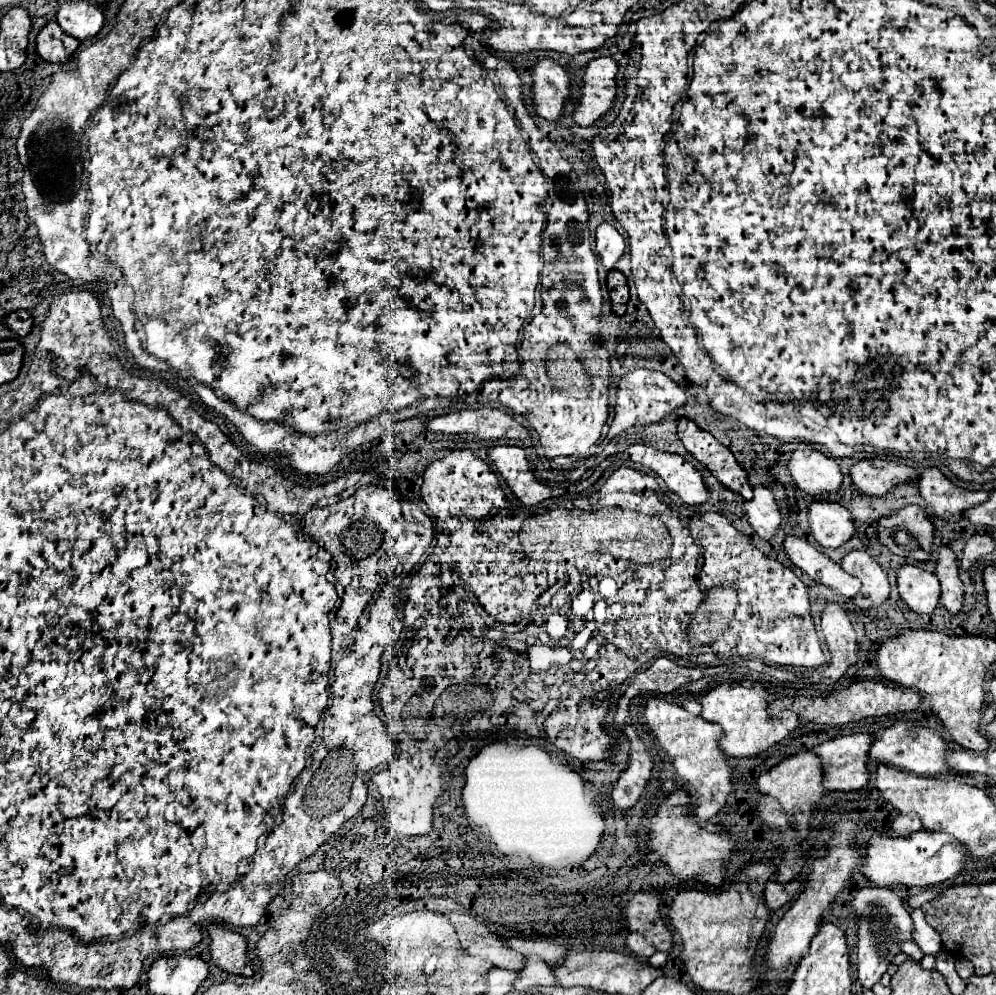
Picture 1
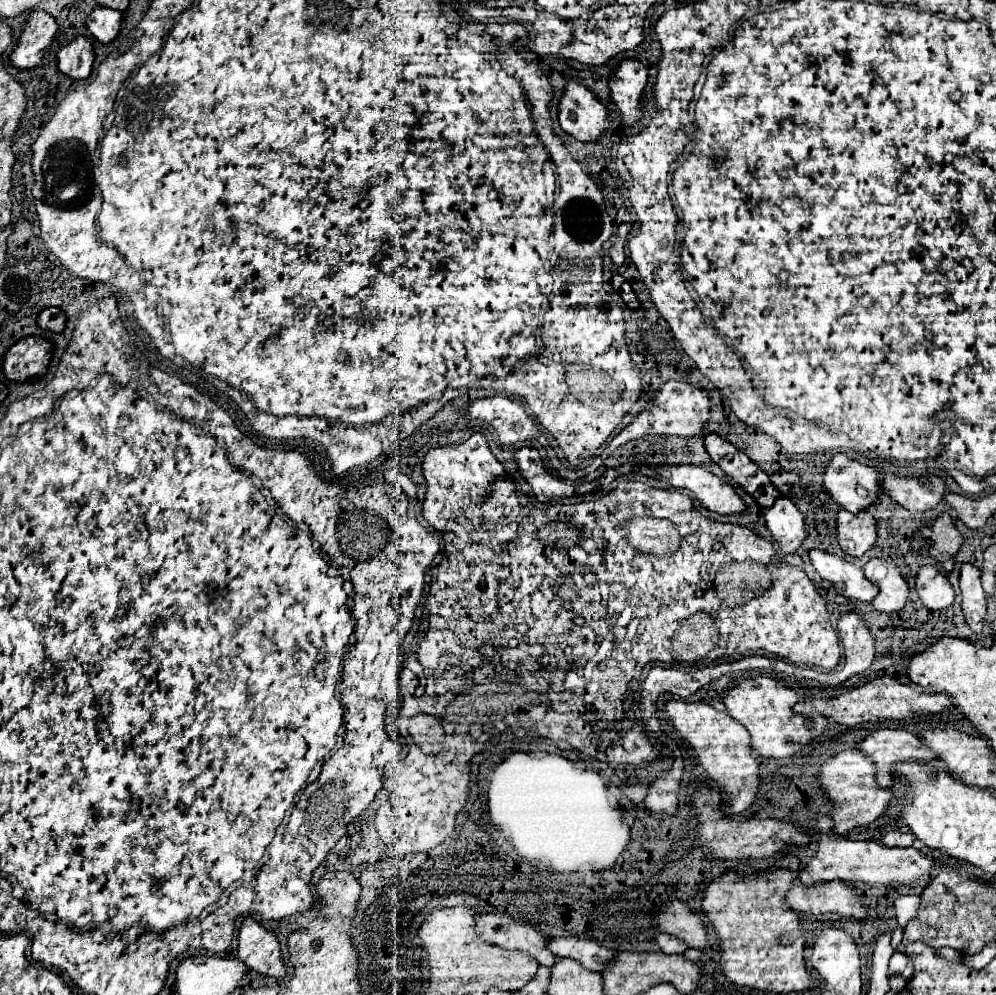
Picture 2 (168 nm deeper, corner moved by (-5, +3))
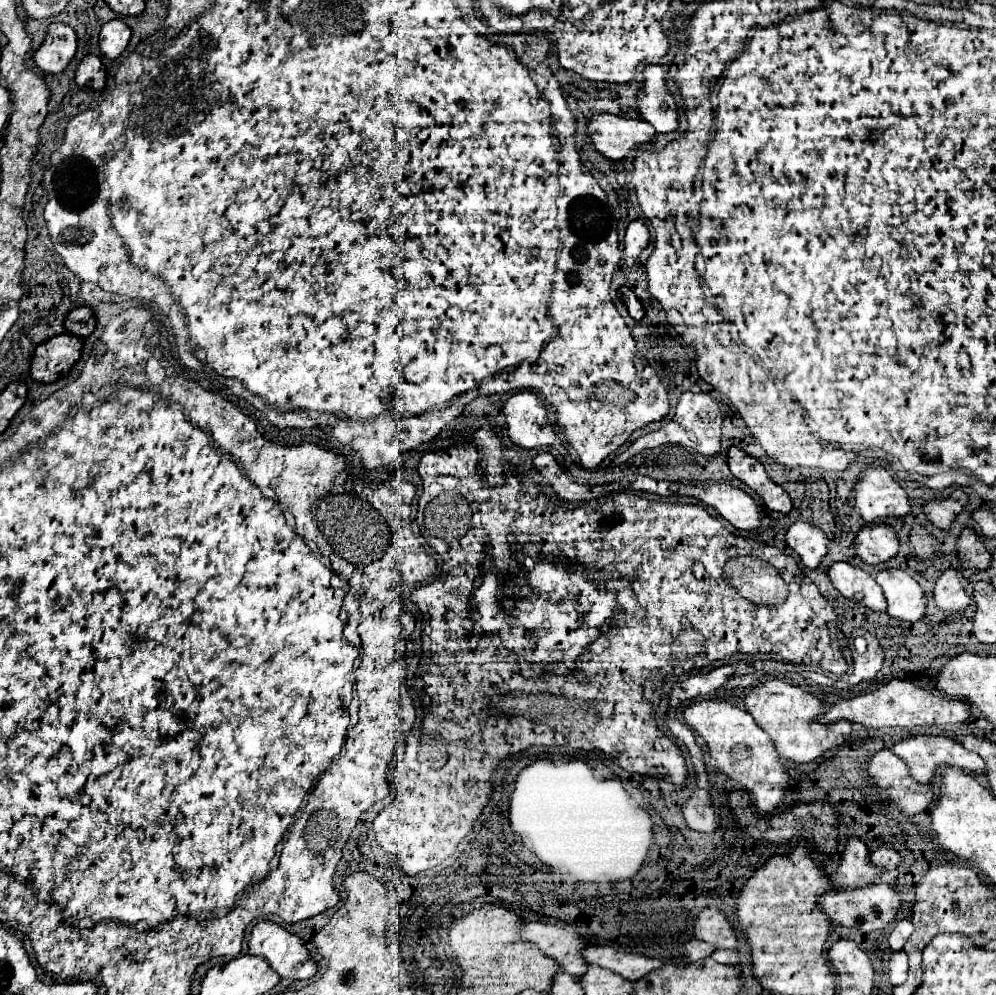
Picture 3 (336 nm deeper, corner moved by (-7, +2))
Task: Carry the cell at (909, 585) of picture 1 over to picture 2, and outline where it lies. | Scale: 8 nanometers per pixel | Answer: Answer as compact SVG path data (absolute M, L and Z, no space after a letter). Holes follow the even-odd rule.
M921 567L915 579L919 599L929 609L945 609L953 603L955 593L939 567Z

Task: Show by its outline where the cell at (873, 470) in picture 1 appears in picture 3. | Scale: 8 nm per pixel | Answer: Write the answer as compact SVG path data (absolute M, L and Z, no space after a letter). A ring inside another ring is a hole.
M961 492L959 496L951 496L951 498L945 498L945 500L935 500L935 502L929 502L925 504L925 514L927 518L937 526L937 528L951 528L951 522L963 512L965 504L969 502L969 494L963 498L965 494Z

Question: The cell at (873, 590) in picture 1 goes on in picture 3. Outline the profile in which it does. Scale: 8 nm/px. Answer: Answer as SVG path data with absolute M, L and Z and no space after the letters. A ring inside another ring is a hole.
M883 570L875 576L887 598L887 614L897 620L917 622L927 614L923 588L903 570Z

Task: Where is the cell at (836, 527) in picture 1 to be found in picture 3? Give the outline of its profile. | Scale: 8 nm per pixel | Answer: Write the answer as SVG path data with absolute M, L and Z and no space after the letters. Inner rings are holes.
M865 526L855 540L857 554L867 564L881 564L899 554L897 532L891 526Z

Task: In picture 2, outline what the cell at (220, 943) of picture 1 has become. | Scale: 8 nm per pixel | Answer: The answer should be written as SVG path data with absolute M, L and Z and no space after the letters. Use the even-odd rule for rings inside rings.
M247 917L241 923L237 959L263 975L277 979L285 977L285 965L281 961L281 949L275 933L261 927L253 917Z

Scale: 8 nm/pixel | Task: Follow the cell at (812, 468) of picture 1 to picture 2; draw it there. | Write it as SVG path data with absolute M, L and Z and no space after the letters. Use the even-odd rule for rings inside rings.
M833 455L823 471L823 489L843 509L859 513L875 501L879 473L875 467L867 467L857 459L845 455Z

